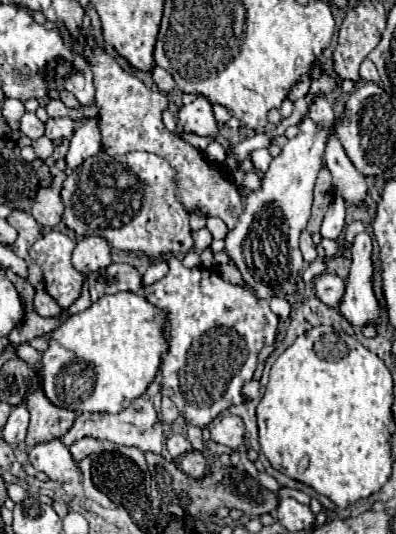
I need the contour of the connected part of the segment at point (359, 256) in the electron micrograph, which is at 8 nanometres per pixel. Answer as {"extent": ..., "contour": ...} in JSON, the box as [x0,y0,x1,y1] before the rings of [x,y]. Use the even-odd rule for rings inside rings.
{"extent":[338,232,380,328],"contour":[[[360,232],[352,244],[352,266],[346,280],[346,290],[338,312],[354,326],[362,328],[368,322],[376,322],[380,308],[372,290],[372,238],[368,232]]]}

